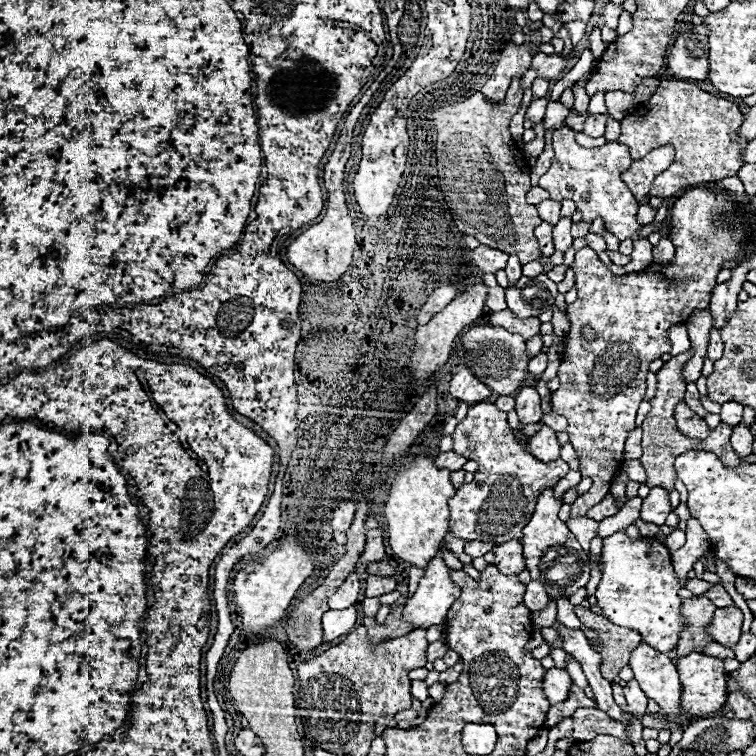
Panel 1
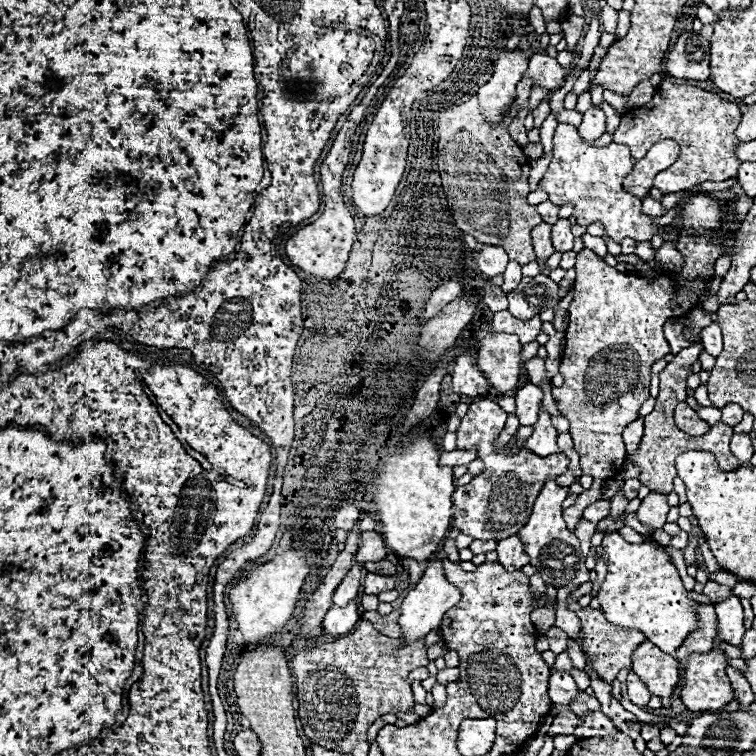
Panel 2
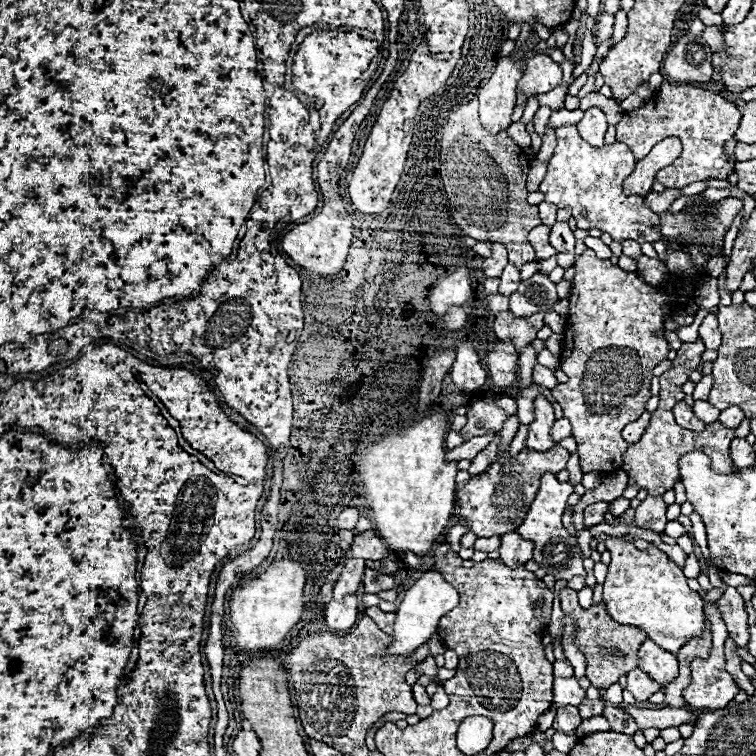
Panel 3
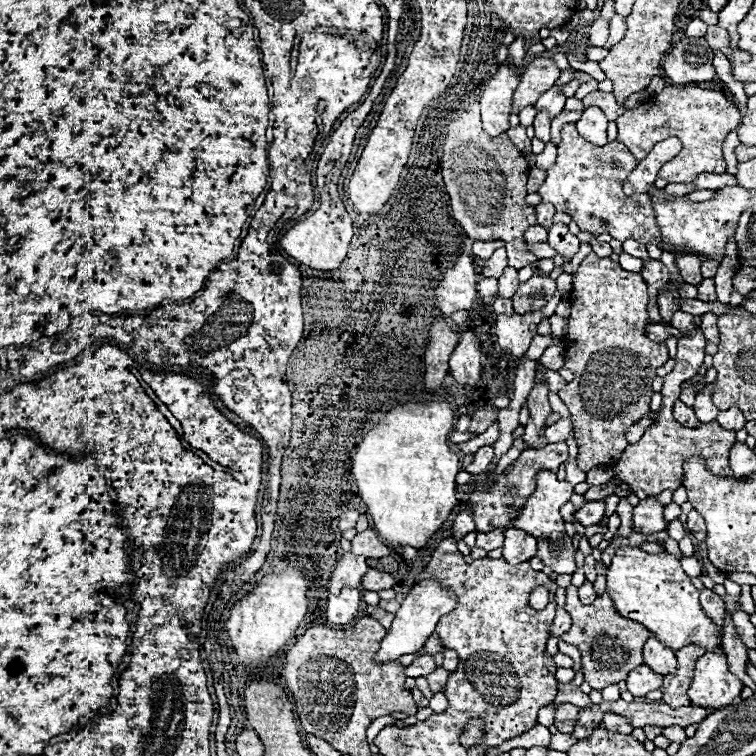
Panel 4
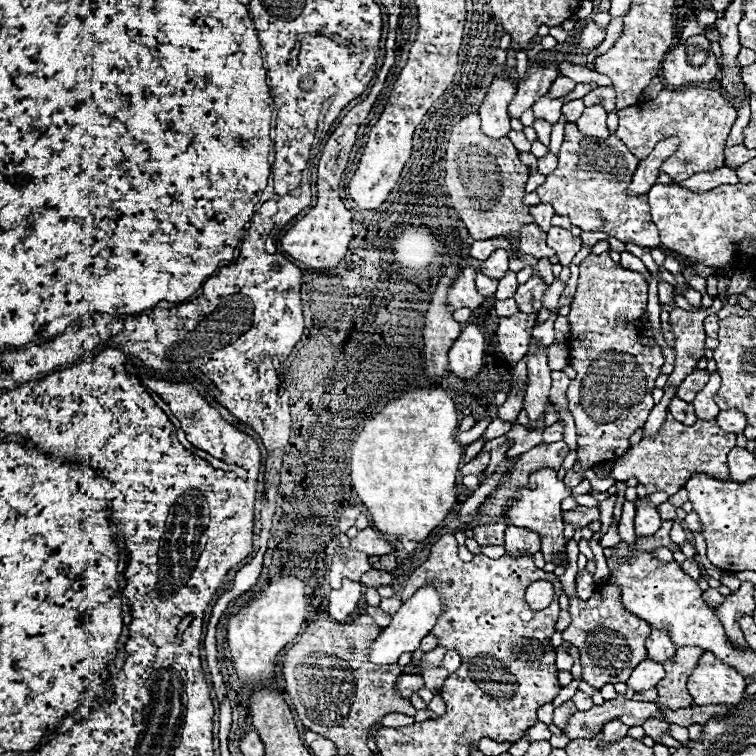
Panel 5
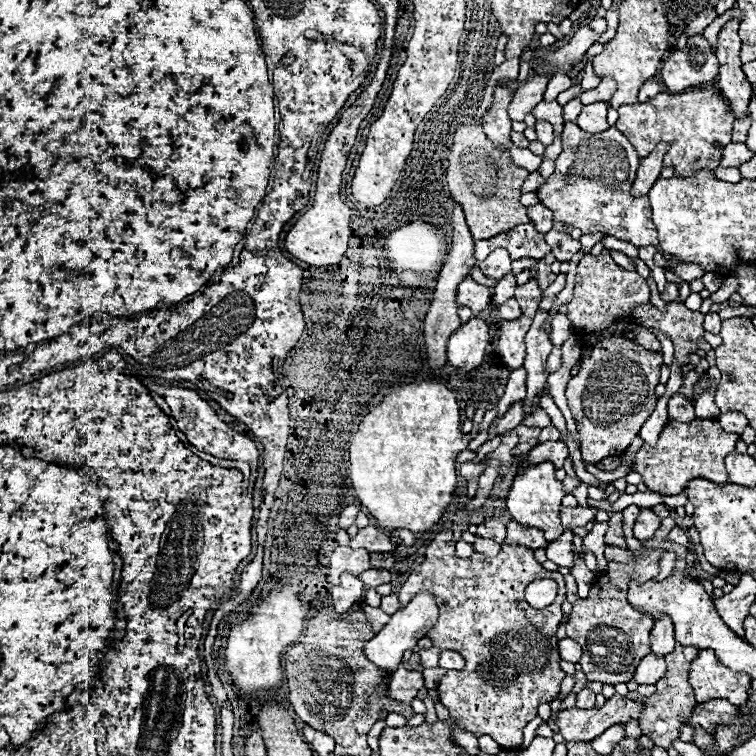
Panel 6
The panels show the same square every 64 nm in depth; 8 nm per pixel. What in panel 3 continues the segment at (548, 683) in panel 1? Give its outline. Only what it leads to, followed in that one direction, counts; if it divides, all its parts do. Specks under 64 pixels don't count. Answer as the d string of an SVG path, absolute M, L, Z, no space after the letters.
M554 676L554 708L562 708L562 706L578 706L584 698L586 698L586 692L578 686L578 680L572 676L572 678L560 678L560 676Z

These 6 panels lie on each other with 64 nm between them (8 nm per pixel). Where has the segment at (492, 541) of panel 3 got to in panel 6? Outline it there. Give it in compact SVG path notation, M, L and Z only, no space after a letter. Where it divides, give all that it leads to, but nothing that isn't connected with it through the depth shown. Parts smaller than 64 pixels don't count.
M490 520L490 522L484 522L476 528L476 536L478 538L488 538L488 540L494 540L494 542L502 544L504 536L506 536L506 526L502 522Z

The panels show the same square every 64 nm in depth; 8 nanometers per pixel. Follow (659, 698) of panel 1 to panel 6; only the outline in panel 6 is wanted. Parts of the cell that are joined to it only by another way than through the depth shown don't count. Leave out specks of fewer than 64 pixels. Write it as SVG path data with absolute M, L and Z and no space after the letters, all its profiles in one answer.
M664 616L654 624L650 634L650 646L652 646L650 652L658 654L660 658L664 658L666 654L670 654L670 650L674 650L676 642L674 642L674 628L670 618Z

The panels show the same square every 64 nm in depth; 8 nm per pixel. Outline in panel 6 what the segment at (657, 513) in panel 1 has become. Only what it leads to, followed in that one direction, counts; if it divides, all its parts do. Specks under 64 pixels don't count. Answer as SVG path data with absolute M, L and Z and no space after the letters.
M640 508L640 514L634 524L634 536L638 540L648 540L654 536L658 526L660 526L660 518L650 508Z

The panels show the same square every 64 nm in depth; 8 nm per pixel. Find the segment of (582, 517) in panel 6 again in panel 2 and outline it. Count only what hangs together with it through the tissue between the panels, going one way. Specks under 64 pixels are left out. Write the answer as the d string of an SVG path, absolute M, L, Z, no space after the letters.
M598 500L584 510L584 518L590 522L600 522L606 516L610 516L610 500Z

